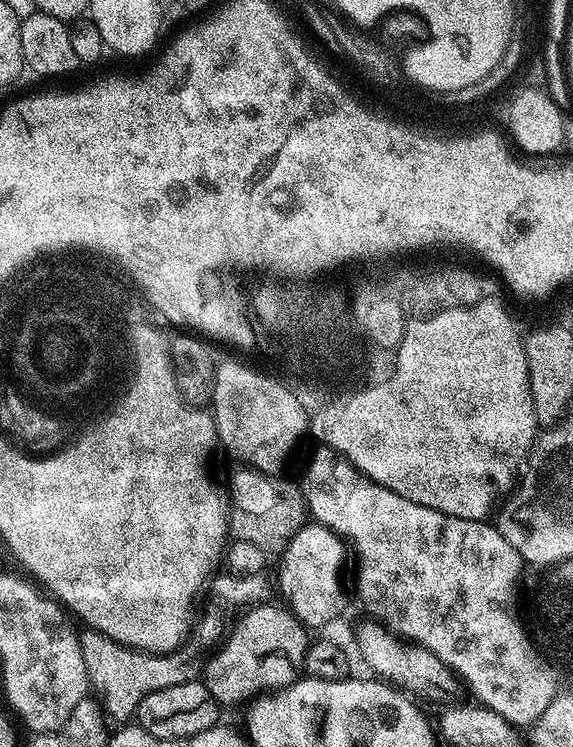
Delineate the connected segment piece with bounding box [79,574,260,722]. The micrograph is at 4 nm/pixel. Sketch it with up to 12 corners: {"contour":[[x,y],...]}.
{"contour":[[211,577],[188,639],[144,652],[79,633],[88,682],[109,721],[128,722],[154,690],[188,684],[223,641],[228,608],[260,588]]}

